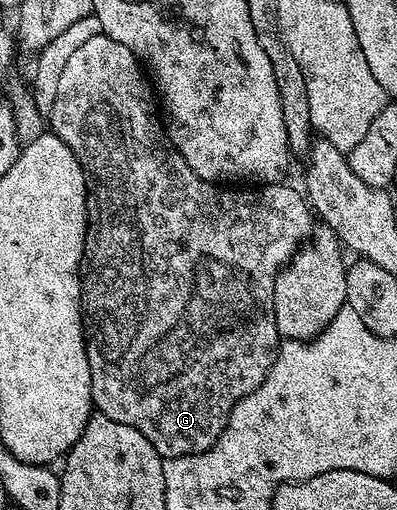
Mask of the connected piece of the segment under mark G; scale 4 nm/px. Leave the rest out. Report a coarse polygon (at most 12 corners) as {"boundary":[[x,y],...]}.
{"boundary":[[104,34],[50,134],[87,182],[94,410],[208,451],[281,342],[304,192],[171,144]]}

